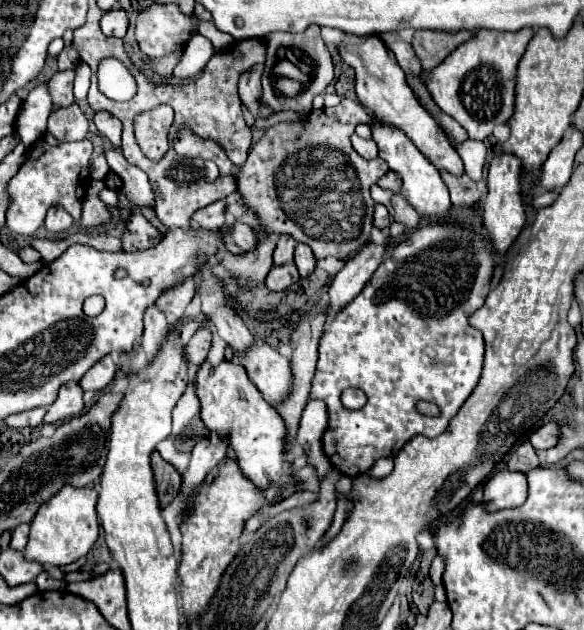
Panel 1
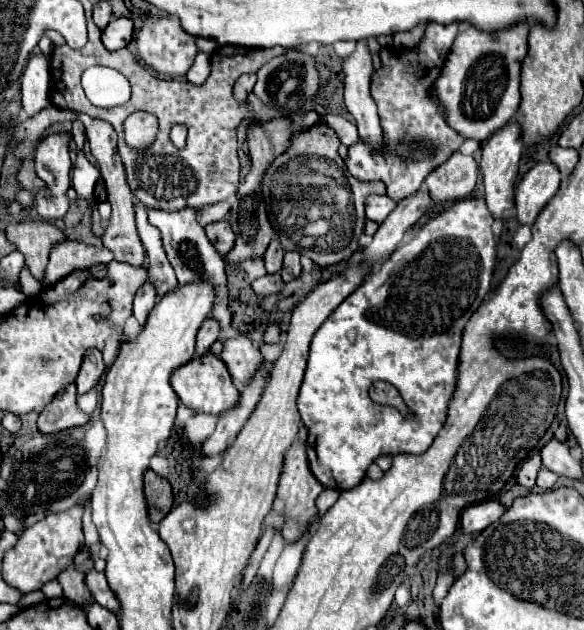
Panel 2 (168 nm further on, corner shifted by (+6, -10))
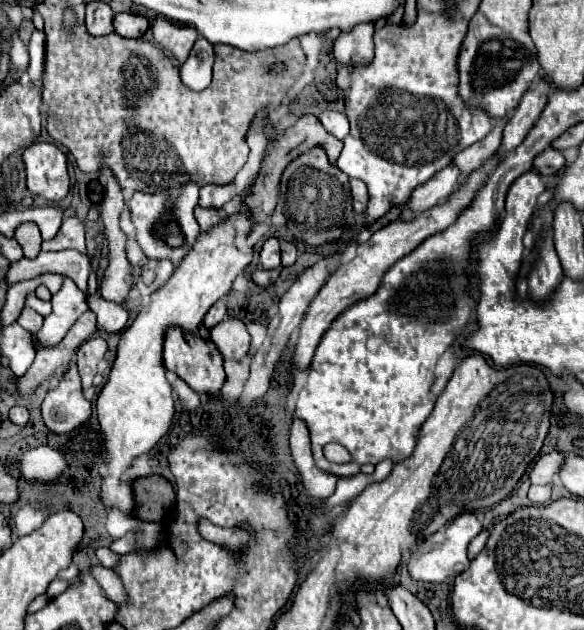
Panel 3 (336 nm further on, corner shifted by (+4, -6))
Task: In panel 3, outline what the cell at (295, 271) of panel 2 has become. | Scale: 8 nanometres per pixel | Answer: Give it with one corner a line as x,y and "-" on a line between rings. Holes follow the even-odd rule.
281,244
281,254
283,254
283,268
289,268
297,260
295,244

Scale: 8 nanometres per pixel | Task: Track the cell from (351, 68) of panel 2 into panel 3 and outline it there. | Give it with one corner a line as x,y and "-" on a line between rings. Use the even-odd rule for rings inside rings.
373,24
357,26
349,34
339,34
333,46
339,68
369,66
373,62

